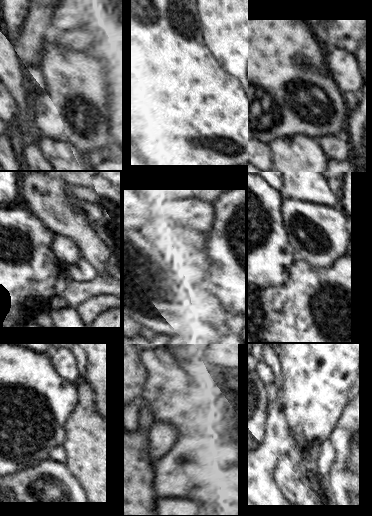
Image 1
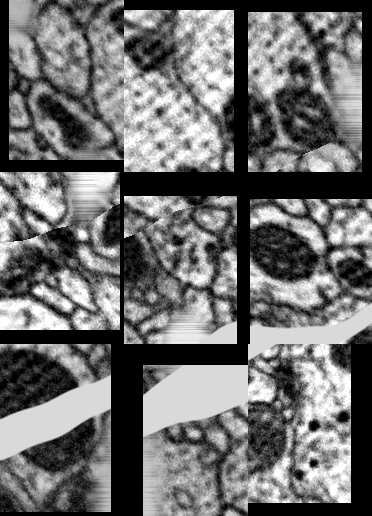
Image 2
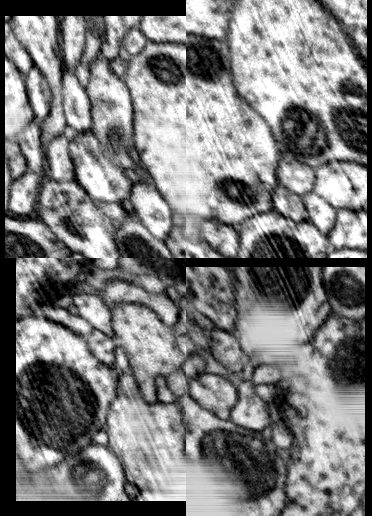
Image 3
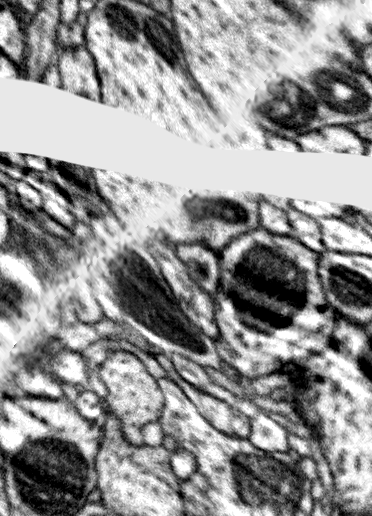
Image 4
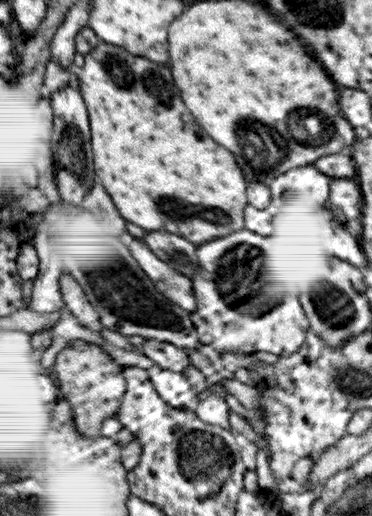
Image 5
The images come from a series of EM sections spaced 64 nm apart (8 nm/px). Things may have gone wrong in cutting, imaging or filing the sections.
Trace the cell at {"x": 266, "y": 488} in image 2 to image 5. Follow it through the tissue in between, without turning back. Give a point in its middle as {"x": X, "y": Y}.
{"x": 196, "y": 476}

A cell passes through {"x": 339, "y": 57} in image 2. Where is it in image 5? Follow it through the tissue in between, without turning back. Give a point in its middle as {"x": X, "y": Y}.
{"x": 356, "y": 103}

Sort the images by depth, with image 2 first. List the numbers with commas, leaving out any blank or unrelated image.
2, 3, 1, 4, 5

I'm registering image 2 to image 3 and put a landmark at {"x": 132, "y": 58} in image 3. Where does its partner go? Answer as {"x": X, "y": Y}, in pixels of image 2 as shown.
{"x": 90, "y": 9}

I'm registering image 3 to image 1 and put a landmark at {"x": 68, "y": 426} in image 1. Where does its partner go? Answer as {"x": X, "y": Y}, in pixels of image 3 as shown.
{"x": 106, "y": 409}

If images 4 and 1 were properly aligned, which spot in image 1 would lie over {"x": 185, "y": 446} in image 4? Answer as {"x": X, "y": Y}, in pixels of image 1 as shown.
{"x": 160, "y": 426}

